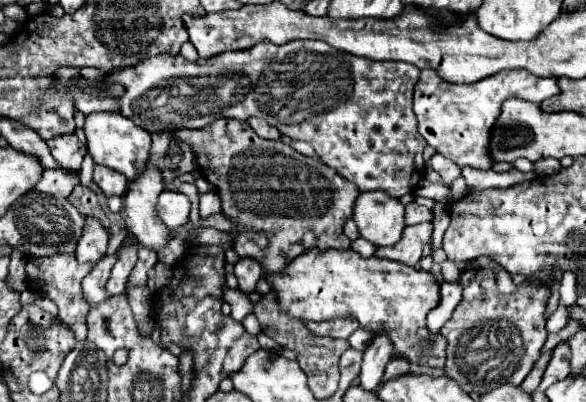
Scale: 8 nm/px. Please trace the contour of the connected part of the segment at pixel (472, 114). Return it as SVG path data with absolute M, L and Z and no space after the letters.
M420 70L414 86L414 114L418 120L418 132L424 140L438 150L438 154L450 158L460 168L470 166L478 170L490 170L492 158L488 152L490 132L500 116L500 108L508 98L522 98L528 102L544 102L558 96L560 88L556 78L538 78L526 70L508 70L474 84L450 84L444 82L434 70Z

